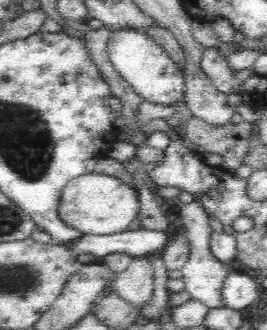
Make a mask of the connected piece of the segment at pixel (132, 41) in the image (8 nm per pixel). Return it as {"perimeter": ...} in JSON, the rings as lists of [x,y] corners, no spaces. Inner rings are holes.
{"perimeter":[[[137,30],[112,33],[106,49],[114,69],[134,88],[134,92],[142,101],[175,106],[184,99],[185,77],[181,73],[181,67],[149,34]]]}

